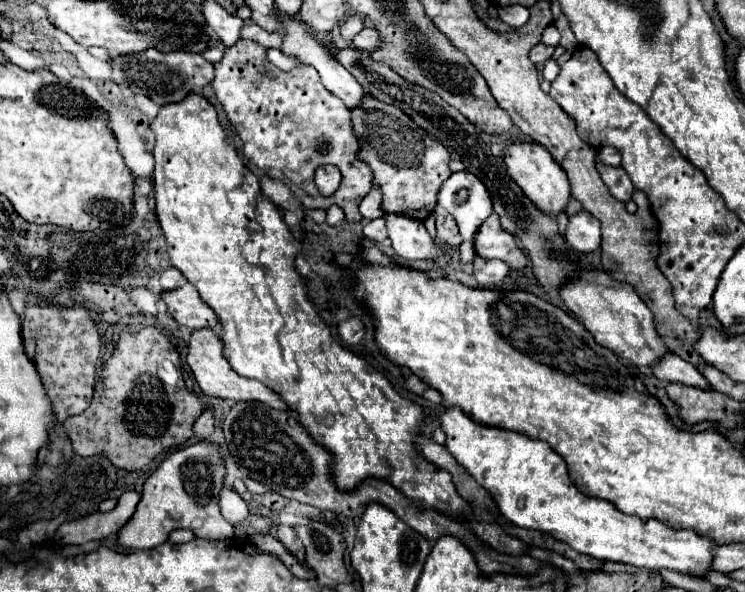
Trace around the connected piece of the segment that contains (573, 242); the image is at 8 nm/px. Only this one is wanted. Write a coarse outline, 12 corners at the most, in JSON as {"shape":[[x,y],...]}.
{"shape":[[588,211],[570,217],[566,241],[578,253],[602,245],[600,221]]}

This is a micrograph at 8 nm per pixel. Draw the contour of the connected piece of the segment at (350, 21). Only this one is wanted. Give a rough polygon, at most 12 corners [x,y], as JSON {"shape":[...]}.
{"shape":[[352,15],[340,25],[340,37],[352,45],[362,27],[362,19]]}

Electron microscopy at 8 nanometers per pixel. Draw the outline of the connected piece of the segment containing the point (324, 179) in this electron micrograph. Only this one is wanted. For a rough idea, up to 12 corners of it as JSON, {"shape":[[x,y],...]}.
{"shape":[[322,165],[314,173],[320,195],[330,197],[342,183],[336,165]]}

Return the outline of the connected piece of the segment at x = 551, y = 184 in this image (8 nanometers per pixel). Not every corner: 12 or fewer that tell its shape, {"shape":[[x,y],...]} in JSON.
{"shape":[[512,141],[504,161],[542,213],[572,197],[566,171],[534,141]]}

